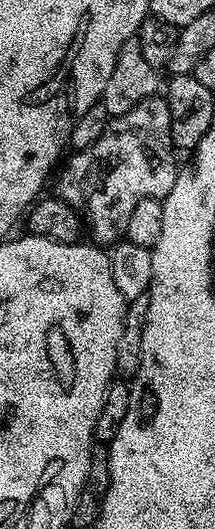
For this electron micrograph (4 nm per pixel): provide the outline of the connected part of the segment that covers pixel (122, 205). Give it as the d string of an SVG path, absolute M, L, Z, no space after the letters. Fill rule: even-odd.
M152 95L132 106L128 114L113 117L107 123L104 134L100 134L100 138L96 138L92 146L71 151L65 157L64 163L56 172L57 199L74 208L84 221L85 231L86 228L90 231L89 239L93 243L99 246L113 246L125 237L128 218L132 218L132 210L136 210L139 202L144 202L144 198L162 200L170 193L180 171L180 164L174 161L174 155L176 149L170 141L168 106L161 95Z

